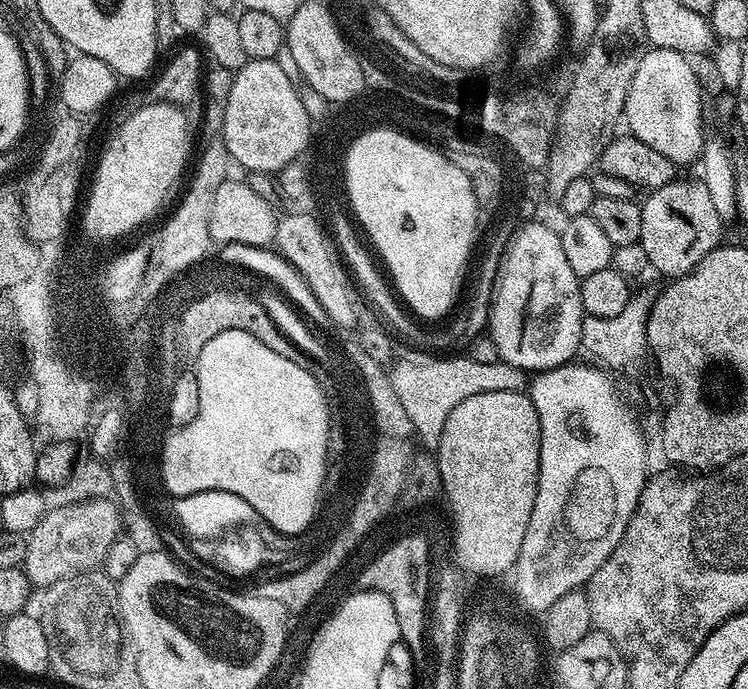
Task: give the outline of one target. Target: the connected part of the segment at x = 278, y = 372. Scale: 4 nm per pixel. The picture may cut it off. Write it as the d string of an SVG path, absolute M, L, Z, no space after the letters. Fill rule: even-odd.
M228 329L210 339L200 351L194 365L196 372L196 417L192 421L175 429L164 441L164 456L166 463L164 472L167 473L168 484L163 489L172 498L185 497L192 494L192 488L232 488L232 492L240 492L241 496L248 496L252 504L256 504L258 514L267 516L268 521L276 524L276 528L285 528L287 533L296 529L304 528L305 523L312 516L313 501L316 500L316 491L321 482L321 467L324 457L324 432L326 417L324 412L323 396L320 396L319 388L310 378L305 375L305 368L295 364L291 355L283 354L282 351L263 344L253 334L246 333L245 330Z

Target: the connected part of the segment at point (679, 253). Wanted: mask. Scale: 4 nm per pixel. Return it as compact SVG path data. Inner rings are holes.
M677 178L671 183L661 188L653 188L647 193L648 196L642 200L640 209L642 210L642 234L640 235L640 245L646 250L646 258L653 269L657 268L662 275L667 278L684 276L707 252L712 251L721 243L720 231L722 225L718 218L718 213L714 210L713 200L710 198L709 191L699 179L683 180Z

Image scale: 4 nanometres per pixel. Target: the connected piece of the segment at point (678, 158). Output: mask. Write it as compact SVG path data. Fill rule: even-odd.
M669 48L647 49L644 56L640 56L637 68L631 73L632 80L626 95L624 106L624 122L628 124L629 133L638 137L648 146L654 147L660 154L669 158L677 166L694 163L701 157L706 141L704 134L704 118L702 116L702 98L704 92L691 68L687 55Z

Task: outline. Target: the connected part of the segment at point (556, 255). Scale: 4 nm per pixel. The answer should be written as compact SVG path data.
M534 222L531 228L524 229L517 236L517 245L513 245L508 261L502 262L496 285L500 291L491 300L486 328L494 346L498 346L501 361L535 374L567 364L575 357L572 356L575 352L581 351L580 335L586 313L580 297L580 280L574 270L570 270L570 262L566 262L560 234L555 227Z

